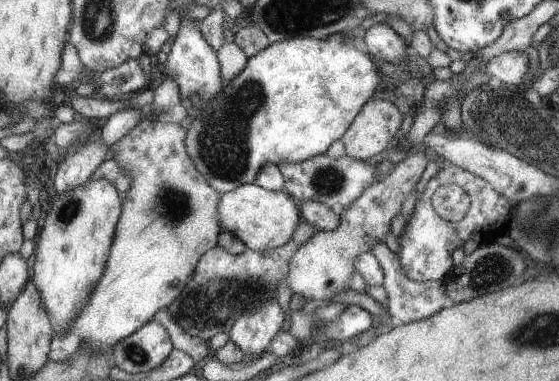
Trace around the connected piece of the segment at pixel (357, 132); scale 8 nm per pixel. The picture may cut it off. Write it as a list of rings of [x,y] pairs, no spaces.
[[[383,99],[371,100],[366,104],[355,122],[351,124],[351,128],[343,135],[340,142],[345,144],[347,154],[352,159],[364,160],[370,158],[374,154],[380,154],[384,148],[388,148],[388,144],[394,140],[396,132],[400,130],[400,122],[405,114],[402,110],[396,108],[392,101]]]

